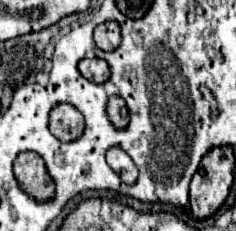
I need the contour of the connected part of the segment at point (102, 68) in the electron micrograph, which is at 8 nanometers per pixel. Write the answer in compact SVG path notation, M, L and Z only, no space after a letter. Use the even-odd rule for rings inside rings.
M83 59L79 61L79 71L85 79L93 81L93 83L105 83L109 79L109 65L105 59Z

